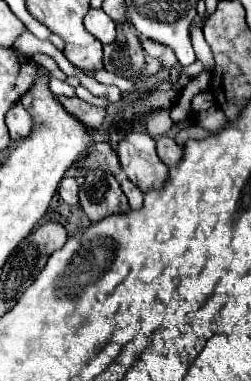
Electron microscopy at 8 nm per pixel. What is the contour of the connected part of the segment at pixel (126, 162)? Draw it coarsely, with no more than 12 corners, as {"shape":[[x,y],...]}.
{"shape":[[132,130],[116,152],[142,192],[168,180],[146,132]]}

